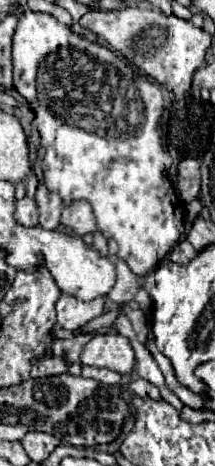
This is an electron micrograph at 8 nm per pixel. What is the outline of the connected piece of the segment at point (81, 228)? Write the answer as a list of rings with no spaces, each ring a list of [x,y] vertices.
[[[76,201],[70,207],[64,207],[60,223],[64,225],[68,233],[78,235],[78,237],[96,233],[96,219],[86,201]]]

